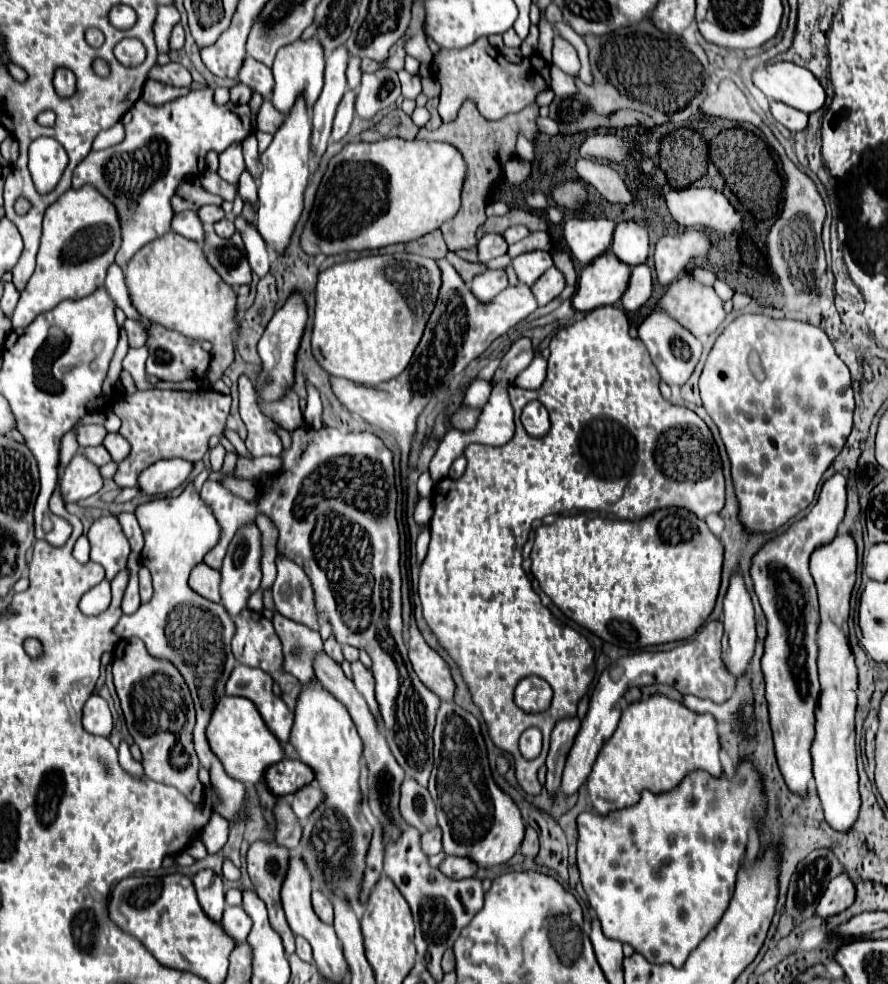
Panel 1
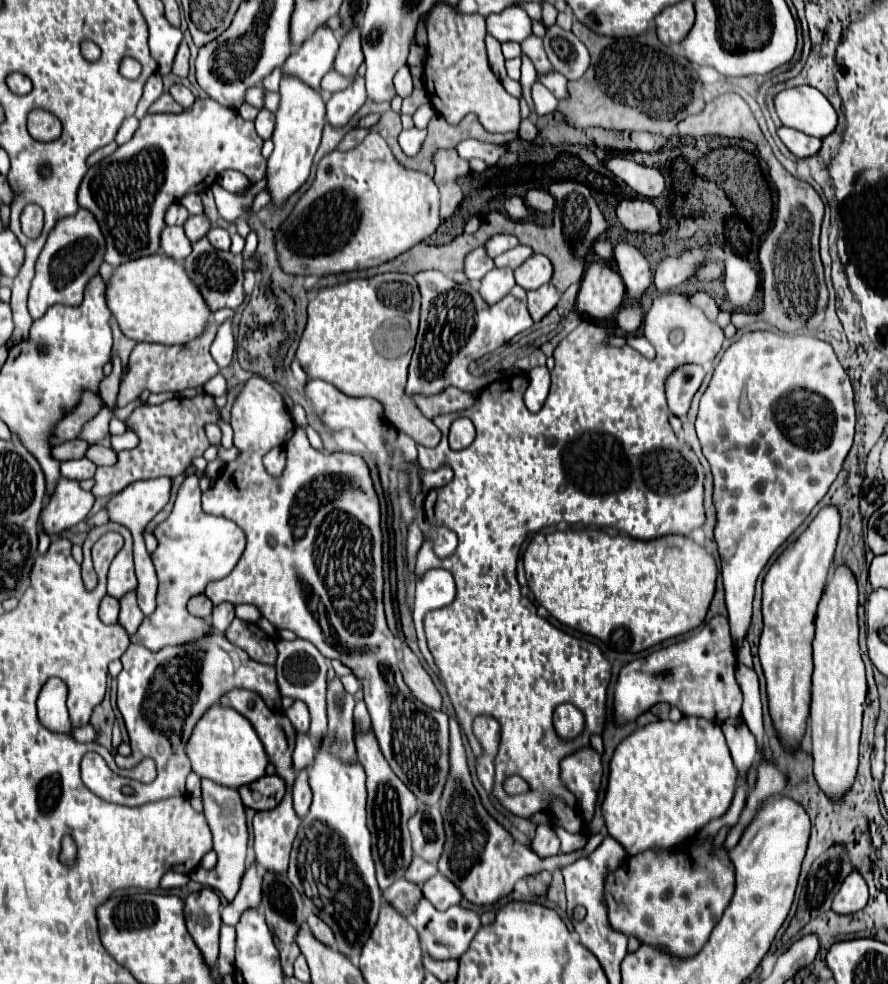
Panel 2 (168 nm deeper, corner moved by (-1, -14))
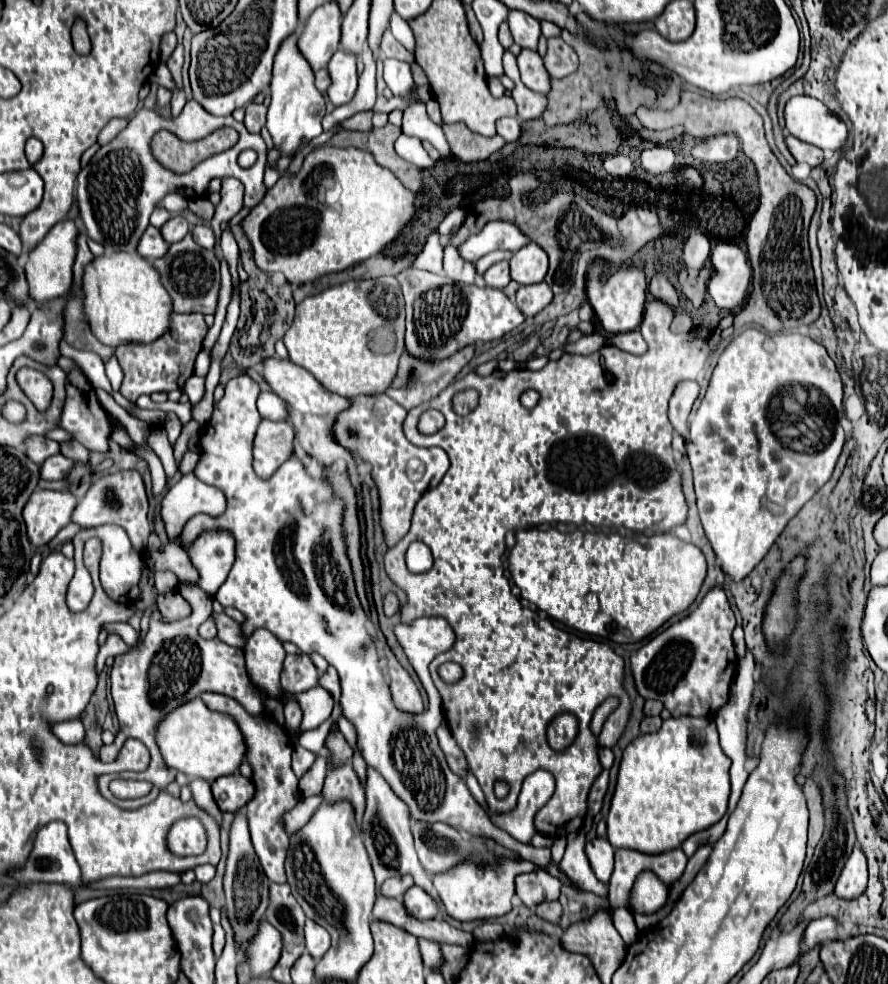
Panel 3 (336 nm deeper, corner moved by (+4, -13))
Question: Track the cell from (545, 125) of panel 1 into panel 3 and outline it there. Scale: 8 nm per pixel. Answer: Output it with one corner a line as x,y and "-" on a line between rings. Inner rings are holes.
501,118
495,122
495,128
497,128
497,134
505,140
505,142
513,142
515,138
519,138
519,130
521,130
521,124
517,118

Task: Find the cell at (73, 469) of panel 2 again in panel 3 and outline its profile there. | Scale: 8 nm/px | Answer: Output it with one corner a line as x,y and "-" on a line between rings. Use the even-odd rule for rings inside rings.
55,454
55,456
49,456
47,462
43,462
39,466
39,476
43,480
61,480
63,474
67,474
67,470
71,470
71,460
69,458
63,458
61,454

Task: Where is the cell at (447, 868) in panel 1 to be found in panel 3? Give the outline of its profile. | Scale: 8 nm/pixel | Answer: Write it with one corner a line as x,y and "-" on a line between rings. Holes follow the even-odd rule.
411,886
405,892
403,906
407,914
417,920
431,920
437,914
437,900
433,896
427,898
427,894
423,894
423,890
419,890
417,886

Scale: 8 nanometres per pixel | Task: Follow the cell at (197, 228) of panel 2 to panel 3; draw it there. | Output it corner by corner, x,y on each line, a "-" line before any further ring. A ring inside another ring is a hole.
173,216
161,226
161,236
163,236
163,240
167,244
183,240
187,232
189,232
189,224
187,224
187,220
183,216

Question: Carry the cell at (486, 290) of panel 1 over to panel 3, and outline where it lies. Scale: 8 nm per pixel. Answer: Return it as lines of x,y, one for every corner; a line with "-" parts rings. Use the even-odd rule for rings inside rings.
501,260
497,264
493,264
485,274
483,274
487,286
491,288
505,288
509,284
509,262

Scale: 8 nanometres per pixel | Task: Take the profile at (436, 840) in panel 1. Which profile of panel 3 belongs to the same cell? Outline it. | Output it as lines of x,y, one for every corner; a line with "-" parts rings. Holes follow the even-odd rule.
387,878
381,886
379,886
379,894
387,896
387,898
401,898
407,888
411,888
411,878

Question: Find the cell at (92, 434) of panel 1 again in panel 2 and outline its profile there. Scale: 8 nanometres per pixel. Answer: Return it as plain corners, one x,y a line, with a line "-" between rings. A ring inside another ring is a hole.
72,439
72,441
64,441
64,443
60,443
60,445
54,445
52,455
54,455
58,461
82,459
82,457
86,457
88,447
90,447
88,441
84,441
84,439

